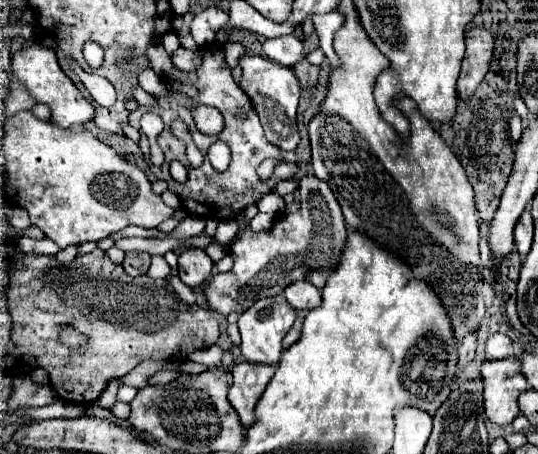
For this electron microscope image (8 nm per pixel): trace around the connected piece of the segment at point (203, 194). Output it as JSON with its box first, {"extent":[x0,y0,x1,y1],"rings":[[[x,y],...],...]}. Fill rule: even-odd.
{"extent":[130,46,298,220],"rings":[[[206,46],[206,48],[204,48],[204,60],[202,60],[202,64],[200,64],[198,70],[194,70],[194,72],[174,70],[174,76],[180,78],[180,80],[184,80],[184,82],[196,84],[198,90],[200,90],[200,96],[188,100],[184,94],[180,94],[180,92],[176,92],[174,88],[170,88],[170,94],[172,94],[172,96],[170,96],[170,98],[160,98],[160,104],[158,104],[158,106],[152,106],[152,108],[140,106],[136,112],[132,112],[132,114],[130,114],[130,124],[132,124],[134,128],[140,128],[140,116],[142,116],[146,110],[156,112],[158,116],[162,116],[162,120],[164,120],[164,130],[162,130],[162,134],[158,136],[158,146],[160,146],[162,152],[164,152],[164,164],[162,164],[162,166],[150,164],[150,170],[156,174],[156,178],[168,182],[168,188],[180,196],[182,206],[184,206],[190,214],[194,214],[194,216],[204,216],[204,218],[214,218],[214,220],[226,220],[226,218],[234,216],[234,212],[230,212],[232,206],[236,206],[236,212],[240,212],[240,210],[244,210],[248,204],[256,204],[256,202],[262,198],[262,194],[272,192],[274,186],[276,186],[276,182],[288,180],[288,178],[292,178],[292,176],[296,174],[296,162],[298,162],[298,160],[292,158],[292,156],[290,156],[290,158],[284,156],[284,152],[282,152],[280,148],[274,148],[274,146],[266,140],[264,130],[262,130],[262,124],[260,124],[260,120],[258,120],[258,114],[254,112],[254,108],[252,108],[248,96],[242,92],[242,88],[232,80],[230,68],[228,68],[226,62],[224,62],[224,52],[222,52],[220,48]],[[210,102],[212,102],[212,106],[218,108],[218,110],[222,112],[222,116],[224,116],[224,130],[222,130],[218,136],[202,134],[202,132],[194,126],[194,118],[190,116],[192,106],[210,104]],[[174,120],[184,120],[184,122],[188,124],[188,128],[190,128],[190,132],[192,132],[192,140],[194,140],[194,144],[198,146],[198,150],[200,150],[204,156],[206,156],[206,150],[208,150],[210,144],[214,144],[216,140],[224,140],[224,142],[230,146],[230,150],[232,150],[232,164],[230,164],[230,168],[228,168],[226,172],[216,172],[216,170],[210,166],[208,160],[206,160],[200,168],[190,168],[190,164],[188,164],[188,160],[186,160],[186,154],[184,154],[184,152],[186,152],[186,144],[184,144],[182,140],[178,140],[178,138],[170,132],[170,124],[172,124]],[[266,158],[282,158],[282,160],[276,164],[272,178],[260,180],[256,170],[258,170],[258,166],[260,166]],[[170,160],[180,160],[180,162],[186,166],[186,170],[188,170],[188,180],[186,180],[184,184],[176,182],[176,180],[170,176],[170,170],[168,170]]]}

